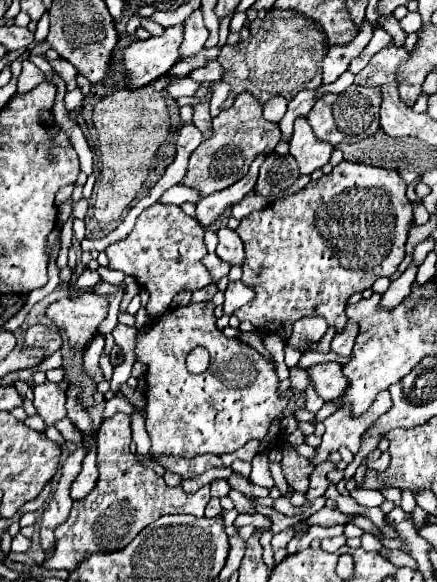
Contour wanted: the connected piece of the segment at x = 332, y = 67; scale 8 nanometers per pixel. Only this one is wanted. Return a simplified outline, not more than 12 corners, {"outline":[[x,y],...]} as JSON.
{"outline":[[371,24],[349,46],[331,46],[323,58],[323,82],[335,82],[371,40]]}

